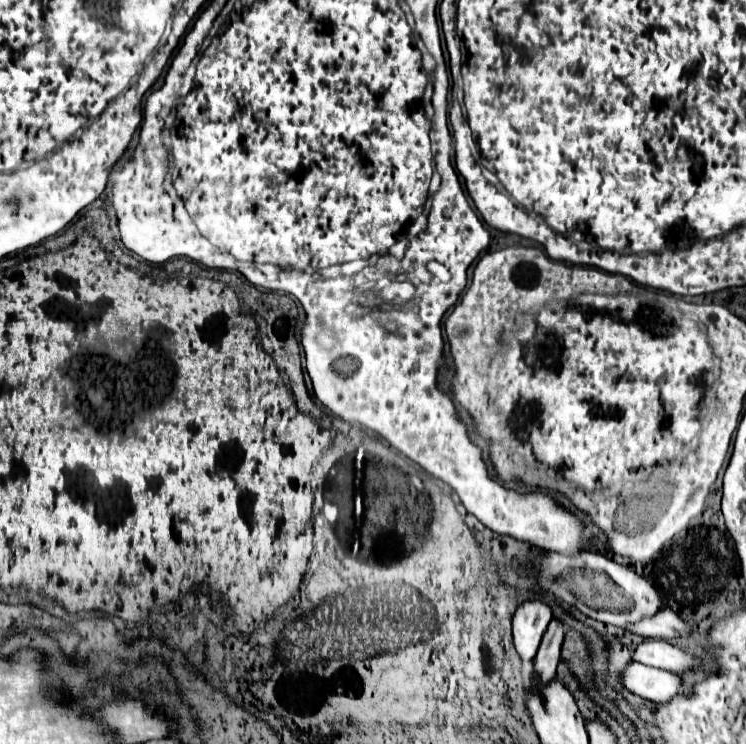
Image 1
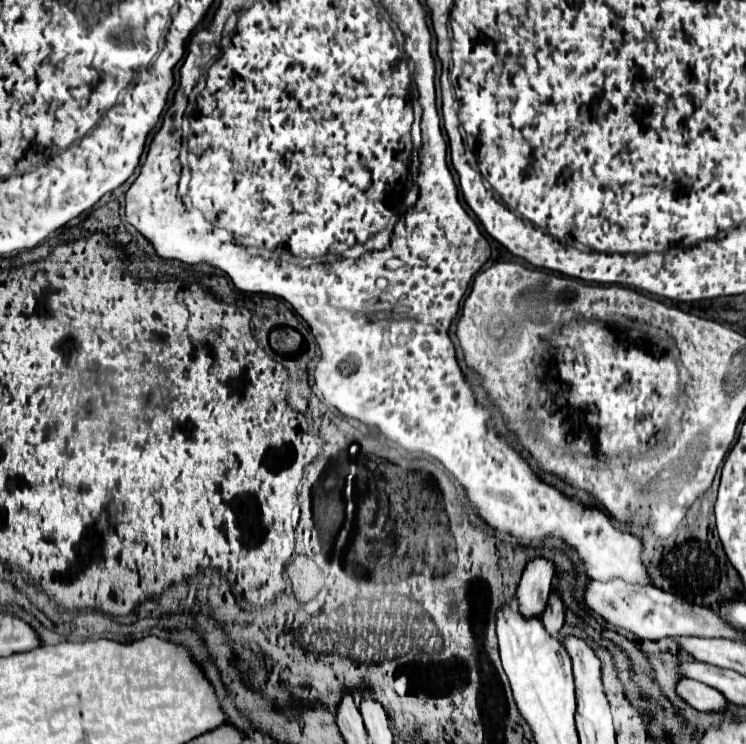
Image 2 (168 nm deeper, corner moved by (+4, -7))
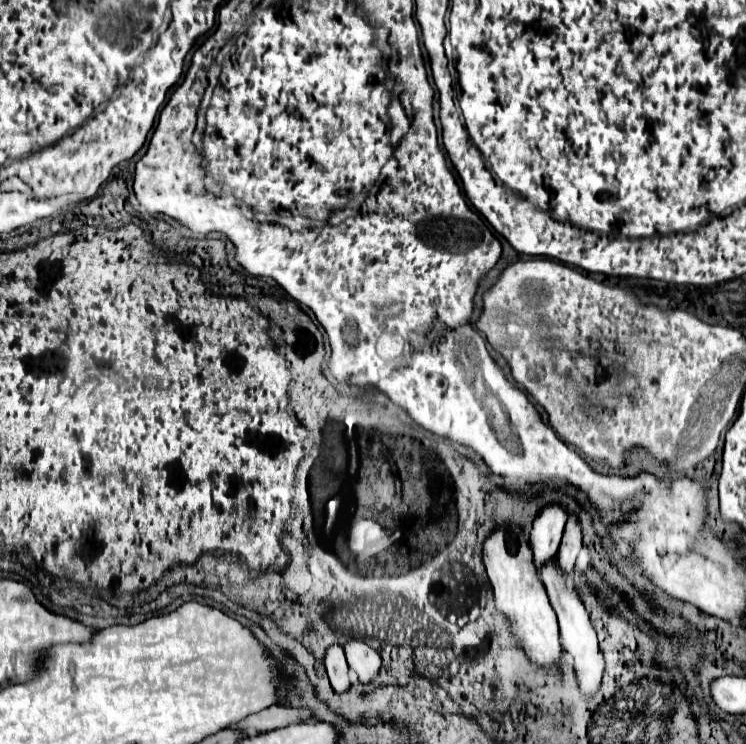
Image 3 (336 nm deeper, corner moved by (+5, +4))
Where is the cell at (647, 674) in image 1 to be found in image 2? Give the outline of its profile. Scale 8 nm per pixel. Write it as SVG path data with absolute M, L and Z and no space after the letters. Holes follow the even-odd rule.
M681 679L677 685L677 693L697 711L705 711L705 713L727 713L729 711L729 701L725 699L725 695L721 695L717 689L705 683L699 683L693 679Z

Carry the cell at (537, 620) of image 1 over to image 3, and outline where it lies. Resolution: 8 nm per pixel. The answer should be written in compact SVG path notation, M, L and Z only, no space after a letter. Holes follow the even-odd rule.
M558 506L544 508L536 516L530 532L530 548L534 554L534 566L538 572L552 556L556 556L566 518L568 518L566 512Z

